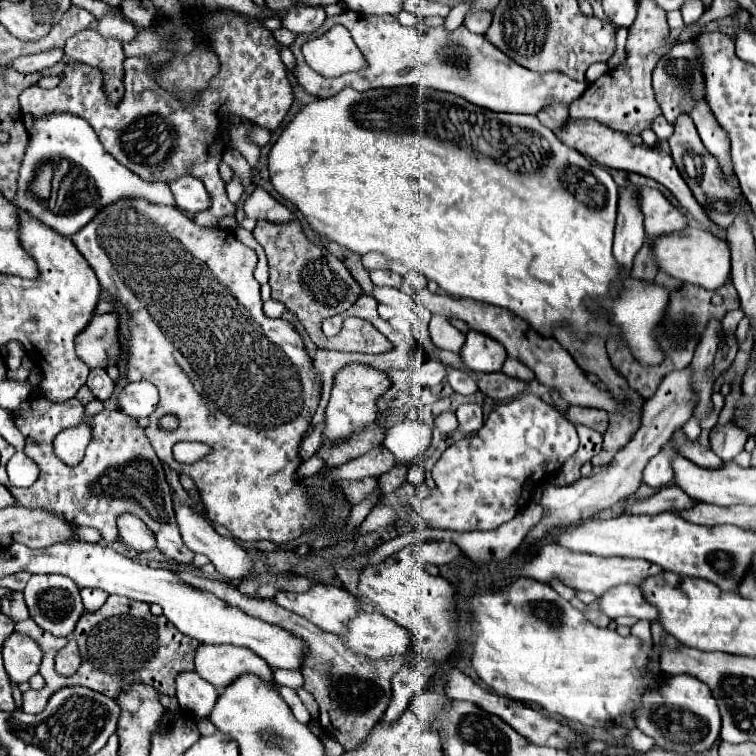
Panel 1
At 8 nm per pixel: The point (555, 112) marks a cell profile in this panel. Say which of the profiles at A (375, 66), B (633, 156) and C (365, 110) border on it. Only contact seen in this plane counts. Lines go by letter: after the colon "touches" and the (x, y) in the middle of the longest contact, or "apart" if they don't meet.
A: touches (552, 102)
B: touches (562, 125)
C: touches (546, 126)

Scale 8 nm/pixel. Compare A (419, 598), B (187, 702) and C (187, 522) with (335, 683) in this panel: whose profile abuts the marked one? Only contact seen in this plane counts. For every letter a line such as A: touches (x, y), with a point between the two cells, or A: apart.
A: touches (391, 694)
B: apart
C: touches (226, 580)

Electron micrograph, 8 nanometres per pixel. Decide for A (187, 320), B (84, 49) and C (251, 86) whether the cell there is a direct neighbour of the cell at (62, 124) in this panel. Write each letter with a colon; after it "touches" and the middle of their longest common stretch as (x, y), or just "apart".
A: touches (122, 200)
B: apart
C: touches (103, 146)

